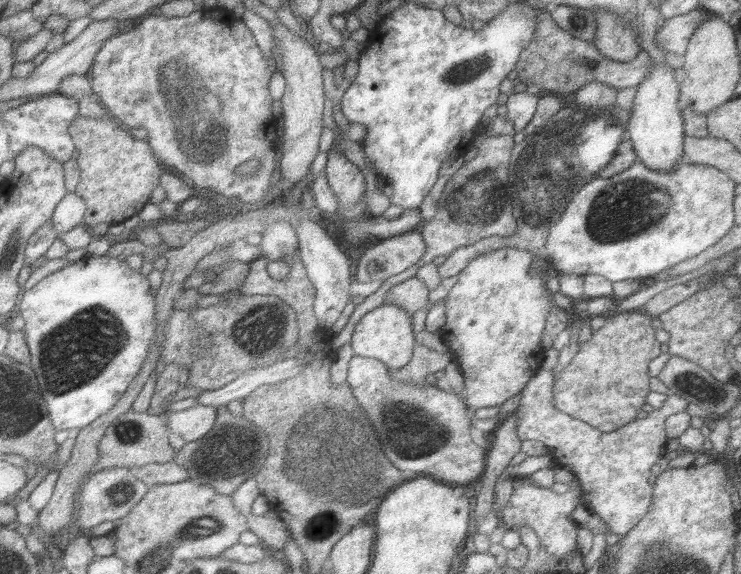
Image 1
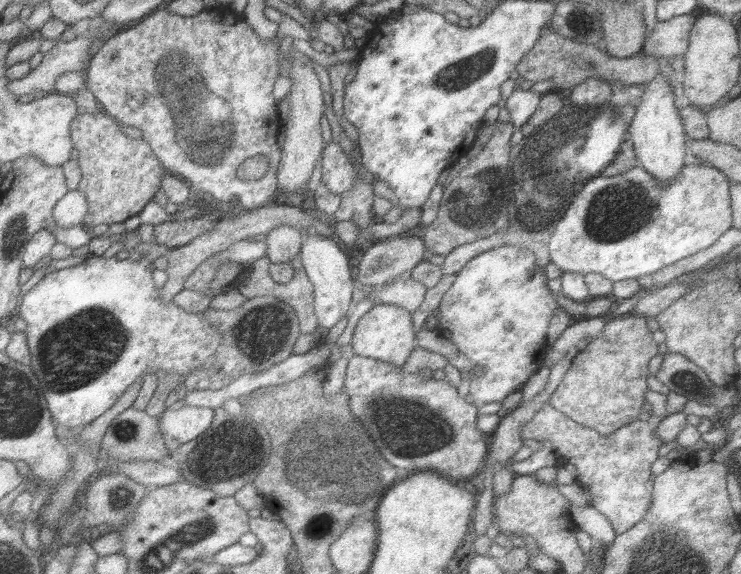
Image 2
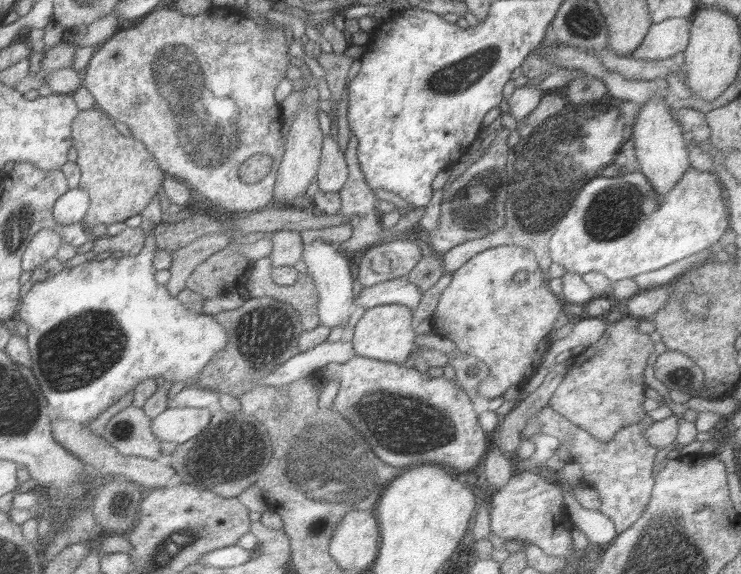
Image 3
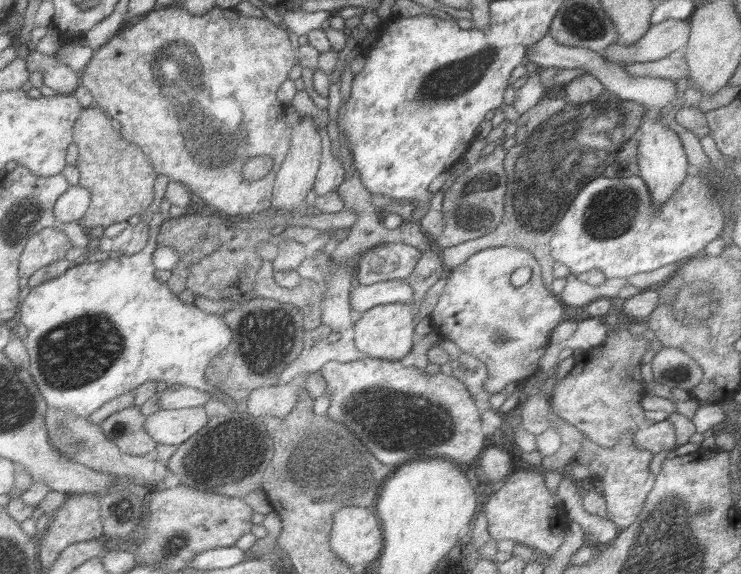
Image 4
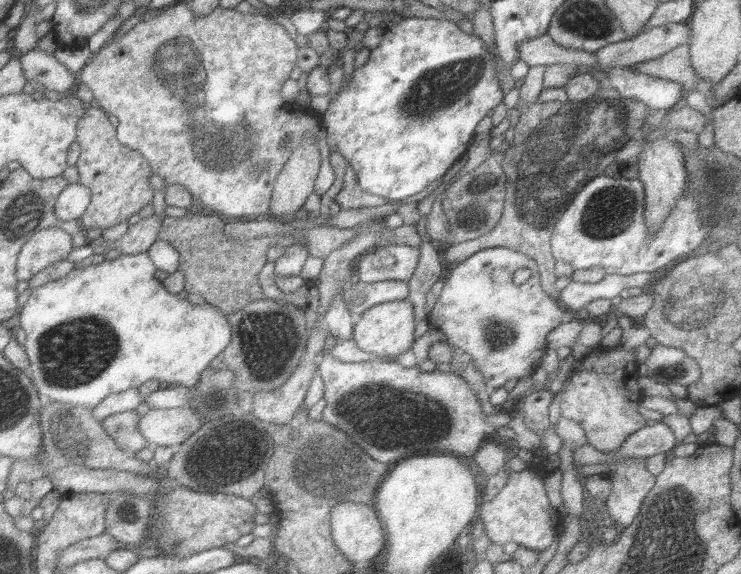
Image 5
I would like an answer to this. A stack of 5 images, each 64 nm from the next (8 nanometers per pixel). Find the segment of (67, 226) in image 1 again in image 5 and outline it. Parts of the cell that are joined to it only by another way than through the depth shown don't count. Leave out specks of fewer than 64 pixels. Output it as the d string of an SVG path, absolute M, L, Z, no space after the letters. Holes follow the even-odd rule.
M81 182L71 184L59 196L57 216L63 220L63 224L75 222L75 220L85 216L85 212L89 210L91 204L93 204L93 190L89 186L85 186L85 184L81 184Z

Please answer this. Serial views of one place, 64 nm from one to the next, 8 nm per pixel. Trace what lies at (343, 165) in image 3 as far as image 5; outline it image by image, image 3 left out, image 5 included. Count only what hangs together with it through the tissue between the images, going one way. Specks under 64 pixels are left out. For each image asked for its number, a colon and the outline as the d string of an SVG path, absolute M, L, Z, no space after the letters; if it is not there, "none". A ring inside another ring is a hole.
4: M319 130L323 136L323 164L321 164L321 172L319 172L319 182L315 186L317 196L327 196L331 192L337 192L345 182L347 182L347 174L343 164L339 162L339 156L335 158L333 154L333 146L331 146L331 138L325 130Z
5: M177 2L175 6L163 8L155 18L141 20L135 28L123 34L117 42L105 44L91 64L79 74L79 82L87 84L97 98L97 106L107 110L119 120L119 140L135 150L141 150L151 162L155 176L167 180L167 188L173 184L187 186L203 212L223 214L229 220L239 220L239 216L249 216L249 220L269 218L277 180L289 164L291 156L301 144L301 138L309 132L321 140L323 168L317 182L317 196L323 196L337 180L335 168L331 166L331 144L327 142L329 132L319 114L297 108L297 104L287 104L281 96L283 84L291 78L293 68L297 68L299 46L291 34L277 24L273 18L259 14L241 14L239 10L229 10L219 6L209 16L197 16L187 2ZM169 40L191 42L207 70L207 104L217 108L221 96L237 96L243 104L251 128L259 132L259 144L265 148L253 150L251 158L233 168L233 176L225 178L209 170L201 160L195 160L189 130L189 106L173 96L159 80L155 72L155 60L161 46ZM127 58L155 58L155 60L127 60ZM293 108L297 112L293 114ZM257 162L269 162L267 172L253 176L251 168ZM245 170L245 172L243 172ZM247 174L247 176L241 176ZM253 216L253 218L251 218Z

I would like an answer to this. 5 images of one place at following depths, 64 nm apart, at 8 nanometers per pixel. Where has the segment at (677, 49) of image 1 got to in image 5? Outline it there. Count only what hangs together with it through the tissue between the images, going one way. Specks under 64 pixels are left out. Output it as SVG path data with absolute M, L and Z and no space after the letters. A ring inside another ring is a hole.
M667 22L663 26L653 26L649 30L643 30L639 36L631 40L621 40L607 44L595 52L597 64L601 68L631 68L641 62L649 62L655 58L661 58L663 54L689 44L691 30L687 22Z

